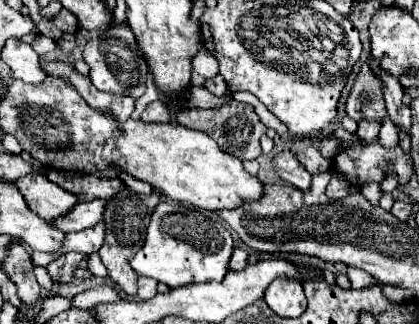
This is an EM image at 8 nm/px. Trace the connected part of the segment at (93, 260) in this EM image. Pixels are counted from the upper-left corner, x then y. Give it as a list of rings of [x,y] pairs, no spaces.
[[[93,253],[93,257],[89,257],[87,269],[89,269],[89,273],[95,275],[95,277],[103,277],[103,279],[107,277],[107,269],[105,269],[105,265],[101,263],[101,259],[99,259],[97,253]]]

